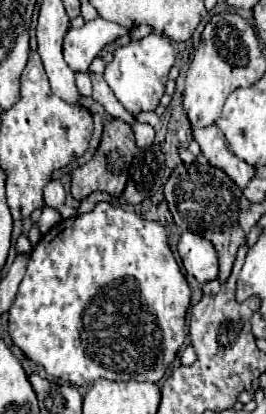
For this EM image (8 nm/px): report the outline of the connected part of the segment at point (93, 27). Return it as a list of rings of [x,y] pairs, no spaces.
[[[93,19],[87,21],[81,29],[71,27],[65,35],[63,41],[63,55],[67,65],[77,73],[77,71],[87,71],[91,61],[99,55],[99,51],[115,41],[117,37],[125,35],[127,31],[119,27],[117,23],[111,23],[107,19]]]

